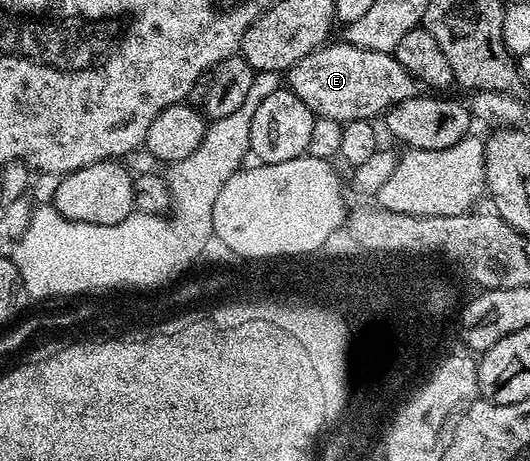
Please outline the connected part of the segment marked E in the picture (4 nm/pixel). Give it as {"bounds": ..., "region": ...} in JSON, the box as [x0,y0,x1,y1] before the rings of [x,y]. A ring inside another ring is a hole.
{"bounds":[312,41,423,121],"region":[[[338,41],[322,45],[315,51],[315,101],[312,106],[318,116],[326,115],[329,119],[368,119],[370,121],[384,116],[390,107],[399,101],[407,101],[411,97],[422,94],[423,83],[409,68],[397,60],[396,54],[387,51],[376,51],[367,47],[360,47],[354,43]]]}

